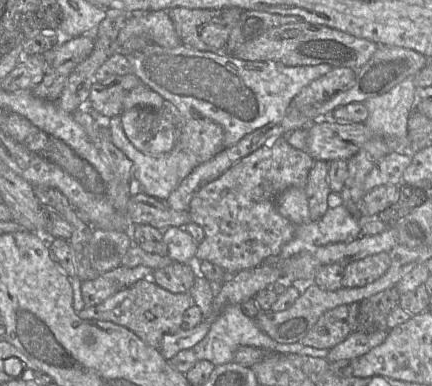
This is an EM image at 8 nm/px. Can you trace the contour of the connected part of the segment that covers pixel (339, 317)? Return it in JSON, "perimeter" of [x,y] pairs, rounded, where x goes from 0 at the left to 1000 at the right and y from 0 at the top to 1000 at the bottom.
{"perimeter":[[[806,790],[755,806],[694,889],[734,904],[766,904],[813,863],[806,837]]]}

